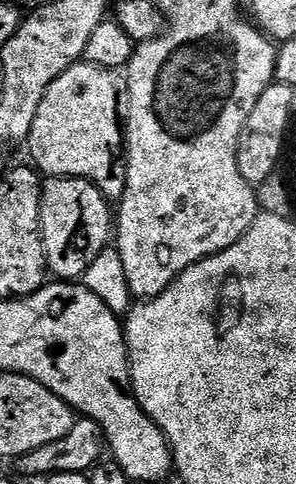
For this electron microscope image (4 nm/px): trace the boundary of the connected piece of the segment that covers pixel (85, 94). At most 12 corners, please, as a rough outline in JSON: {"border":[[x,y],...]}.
{"border":[[79,61],[46,90],[37,170],[126,192],[126,75]]}

